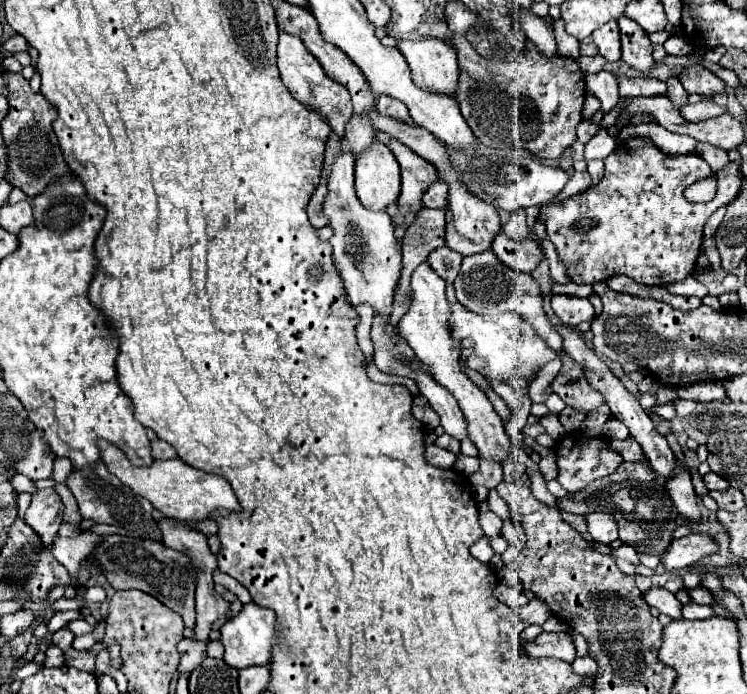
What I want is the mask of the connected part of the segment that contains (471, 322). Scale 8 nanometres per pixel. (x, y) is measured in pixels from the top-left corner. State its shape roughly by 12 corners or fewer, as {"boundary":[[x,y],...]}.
{"boundary":[[450,303],[448,329],[472,341],[482,375],[534,381],[556,359],[512,311],[480,315]]}

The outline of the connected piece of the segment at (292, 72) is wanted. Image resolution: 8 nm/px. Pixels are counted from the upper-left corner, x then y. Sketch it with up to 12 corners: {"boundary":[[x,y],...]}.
{"boundary":[[280,31],[282,83],[344,137],[350,95],[300,37]]}

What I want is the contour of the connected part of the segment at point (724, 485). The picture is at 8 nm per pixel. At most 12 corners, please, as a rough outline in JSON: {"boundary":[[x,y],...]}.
{"boundary":[[714,471],[706,473],[706,487],[724,491],[728,489],[728,481],[716,475]]}

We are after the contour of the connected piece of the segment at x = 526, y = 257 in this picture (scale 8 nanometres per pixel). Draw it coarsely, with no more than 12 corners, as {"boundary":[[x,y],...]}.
{"boundary":[[502,231],[492,253],[508,267],[530,273],[542,251],[534,239],[514,241]]}

